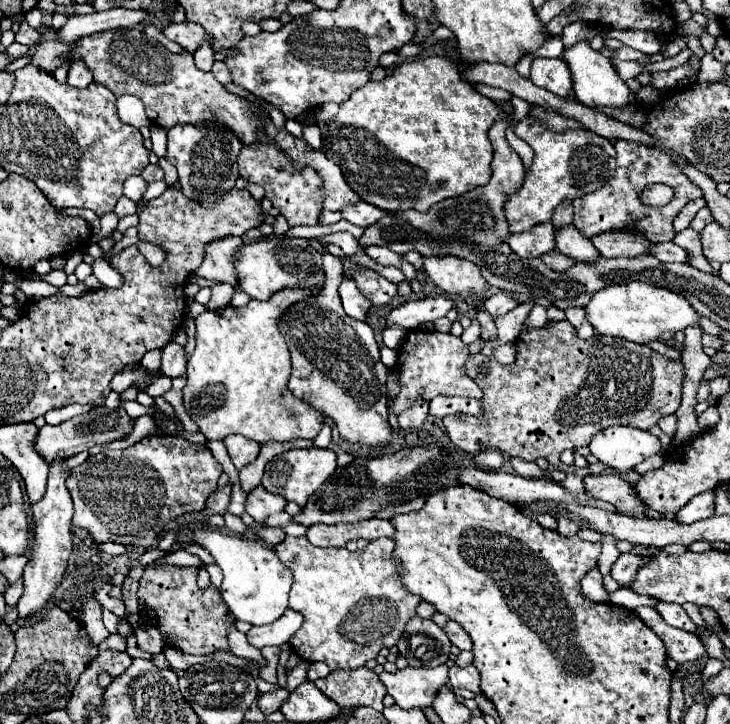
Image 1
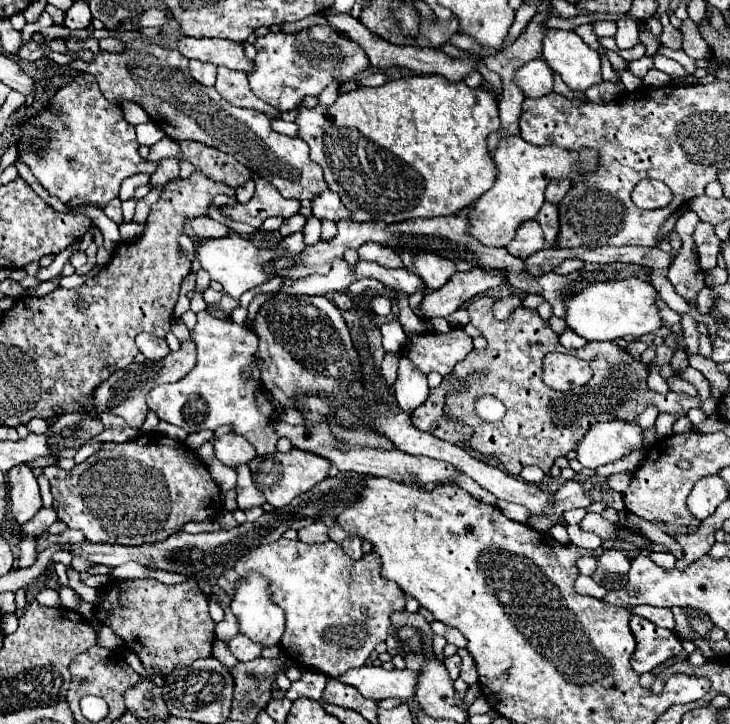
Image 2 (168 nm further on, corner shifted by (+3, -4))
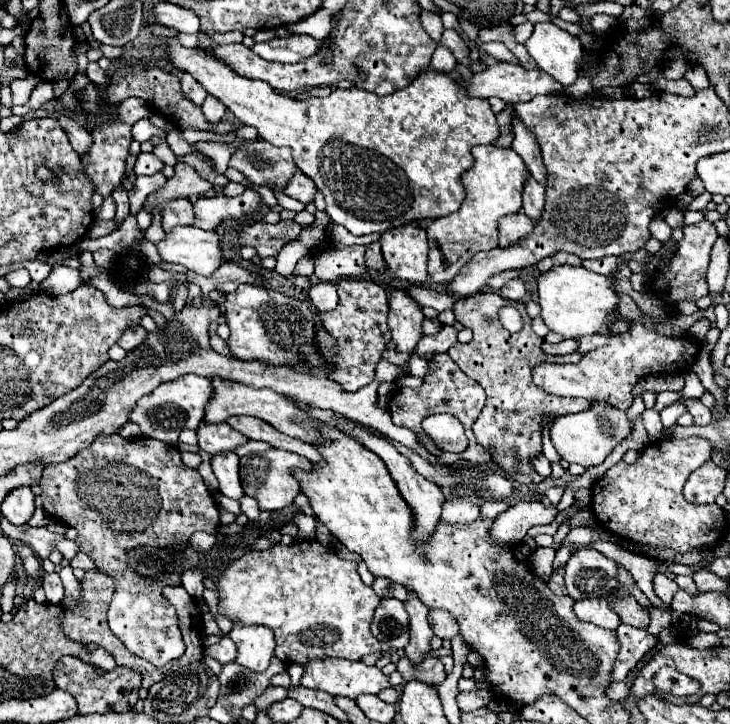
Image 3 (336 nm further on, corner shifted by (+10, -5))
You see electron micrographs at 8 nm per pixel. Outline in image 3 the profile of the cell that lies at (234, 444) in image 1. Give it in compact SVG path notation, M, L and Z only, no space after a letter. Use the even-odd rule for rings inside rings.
M200 422L200 428L196 430L198 434L198 446L210 454L218 454L218 452L226 452L226 450L236 450L240 444L246 444L248 438L244 434L240 434L238 430L234 430L232 426L228 426L226 422L220 424L208 424L208 422Z

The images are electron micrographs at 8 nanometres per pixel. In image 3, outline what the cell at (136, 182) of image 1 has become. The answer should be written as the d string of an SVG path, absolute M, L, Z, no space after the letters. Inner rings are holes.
M140 152L138 158L136 158L136 166L134 166L134 172L136 176L146 176L146 174L156 174L164 168L164 162L158 160L152 152L150 154L144 154Z

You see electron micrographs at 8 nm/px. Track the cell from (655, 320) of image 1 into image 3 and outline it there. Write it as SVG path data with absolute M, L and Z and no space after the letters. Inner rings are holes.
M554 266L552 270L538 274L534 282L544 324L552 332L564 334L566 338L598 334L600 328L606 324L608 312L616 310L616 304L620 300L620 294L612 288L612 280L608 276L600 276L582 266Z

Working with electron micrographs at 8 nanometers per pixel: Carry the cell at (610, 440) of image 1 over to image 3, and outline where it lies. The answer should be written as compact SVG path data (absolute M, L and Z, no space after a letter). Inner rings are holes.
M598 402L588 410L582 410L576 414L552 418L550 422L550 438L560 458L570 464L582 464L586 468L602 464L606 456L628 436L628 432L630 432L630 422L626 418L626 412L606 402Z

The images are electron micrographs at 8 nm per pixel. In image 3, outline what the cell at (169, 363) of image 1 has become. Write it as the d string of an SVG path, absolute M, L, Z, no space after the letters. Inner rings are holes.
M138 324L130 326L130 330L126 330L122 334L122 338L118 340L118 346L122 346L124 350L134 350L136 346L140 346L146 340L146 330Z

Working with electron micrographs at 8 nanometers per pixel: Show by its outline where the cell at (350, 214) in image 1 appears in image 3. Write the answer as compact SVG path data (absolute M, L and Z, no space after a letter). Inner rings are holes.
M294 174L294 178L290 178L290 182L286 184L286 190L284 190L286 196L294 198L294 200L300 200L302 204L314 200L314 194L316 194L316 186L310 178L306 178L304 174Z

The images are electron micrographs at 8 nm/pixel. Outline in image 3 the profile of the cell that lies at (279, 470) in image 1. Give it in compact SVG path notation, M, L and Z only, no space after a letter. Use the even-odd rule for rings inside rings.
M270 448L266 452L258 452L258 454L246 454L240 458L240 482L242 482L244 492L258 502L260 510L282 510L286 506L290 506L300 492L300 484L296 482L296 478L290 472L292 468L310 470L312 466L310 466L310 460L306 460L294 452L286 452L286 450L278 450L278 448Z

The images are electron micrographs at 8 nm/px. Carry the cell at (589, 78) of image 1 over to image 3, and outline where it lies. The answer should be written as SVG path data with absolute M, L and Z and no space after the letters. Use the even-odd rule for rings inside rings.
M538 22L524 46L540 70L556 78L562 86L574 84L578 78L578 60L582 58L582 44L576 36L552 22Z

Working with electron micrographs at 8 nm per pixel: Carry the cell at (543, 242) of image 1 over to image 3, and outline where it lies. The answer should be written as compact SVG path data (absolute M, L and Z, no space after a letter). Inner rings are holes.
M516 212L510 216L502 216L498 222L498 234L500 234L500 246L512 246L514 242L518 242L520 238L528 236L534 228L534 222L530 218L526 218L526 214Z

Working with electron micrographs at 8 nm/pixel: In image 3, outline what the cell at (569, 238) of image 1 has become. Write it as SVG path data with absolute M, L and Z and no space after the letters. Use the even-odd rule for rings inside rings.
M528 176L526 180L528 182L522 190L522 210L528 218L532 218L536 222L544 208L544 186L540 182L536 182L532 176Z

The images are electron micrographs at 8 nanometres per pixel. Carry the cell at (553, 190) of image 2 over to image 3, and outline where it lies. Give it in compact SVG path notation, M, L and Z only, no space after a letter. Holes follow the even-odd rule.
M518 116L512 118L512 130L514 130L514 142L512 142L512 150L526 162L530 174L540 182L546 184L546 168L538 150L538 142L534 138L534 134L522 126L522 122L518 122Z

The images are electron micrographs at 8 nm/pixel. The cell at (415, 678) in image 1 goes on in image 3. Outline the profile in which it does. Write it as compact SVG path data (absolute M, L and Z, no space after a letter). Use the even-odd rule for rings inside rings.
M318 658L302 664L304 674L300 684L314 690L324 690L332 696L356 698L360 694L378 694L388 688L388 678L376 668L362 662L340 658Z

